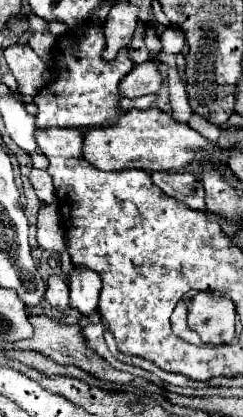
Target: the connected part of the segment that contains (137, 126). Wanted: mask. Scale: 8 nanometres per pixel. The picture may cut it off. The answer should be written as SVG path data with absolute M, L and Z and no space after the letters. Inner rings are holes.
M152 106L146 110L132 108L120 114L118 122L102 128L94 128L84 136L84 158L100 170L182 170L194 156L208 150L210 142L192 130L188 124L176 122L170 114Z

